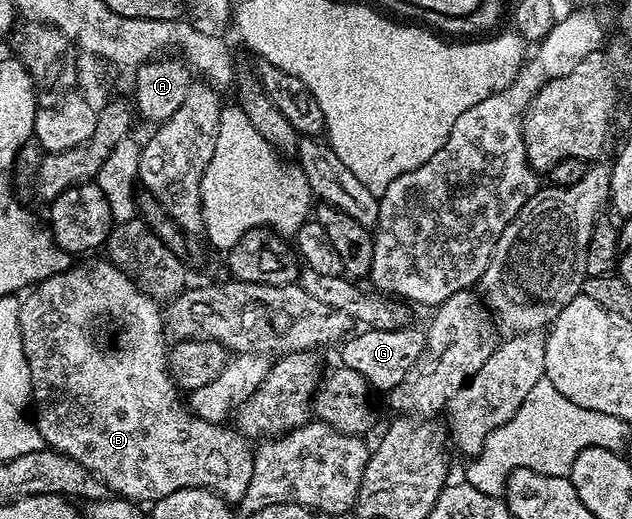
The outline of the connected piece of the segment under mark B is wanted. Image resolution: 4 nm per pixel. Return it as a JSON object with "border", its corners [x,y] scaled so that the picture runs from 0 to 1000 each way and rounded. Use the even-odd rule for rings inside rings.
{"border":[[[150,497],[133,499],[138,501],[133,509],[120,507],[103,524],[60,541],[30,588],[52,807],[70,857],[128,890],[184,958],[196,963],[244,967],[261,960],[261,952],[274,952],[274,944],[332,940],[361,967],[383,965],[388,944],[394,944],[394,921],[400,921],[399,857],[391,857],[396,854],[370,823],[334,817],[297,790],[291,773],[288,778],[277,771],[280,750],[264,705],[266,657],[253,651],[239,663],[236,649],[204,636],[191,651],[191,674],[157,674],[157,655],[150,649],[157,593],[169,609],[190,609],[198,630],[226,630],[233,640],[259,622],[259,603],[244,576],[229,574],[207,534],[172,499],[144,499]],[[271,809],[277,809],[277,855],[264,848],[264,863],[233,863],[233,832],[245,832],[258,817],[271,825]]]}

